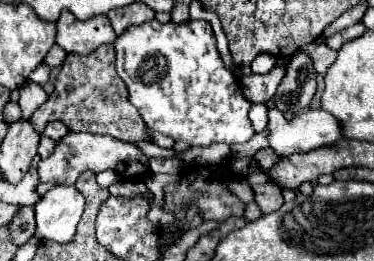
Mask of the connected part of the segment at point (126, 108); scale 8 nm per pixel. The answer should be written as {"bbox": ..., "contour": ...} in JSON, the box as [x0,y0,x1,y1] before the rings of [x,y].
{"bbox":[28,45,148,141],"contour":[[[100,45],[96,51],[84,57],[68,55],[58,75],[54,93],[28,117],[36,133],[40,135],[46,123],[56,119],[68,125],[70,131],[90,131],[98,135],[110,135],[120,141],[148,139],[144,135],[146,123],[142,121],[138,109],[128,101],[128,89],[114,69],[114,57],[114,45]]]}

